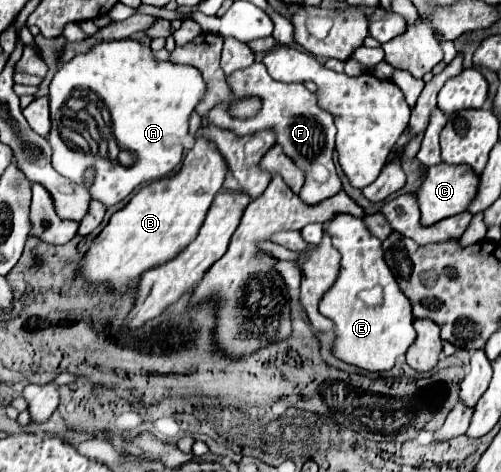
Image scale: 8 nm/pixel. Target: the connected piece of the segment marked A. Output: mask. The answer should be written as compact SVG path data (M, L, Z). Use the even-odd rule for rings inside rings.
M138 41L100 43L92 51L76 55L72 61L64 63L49 85L52 131L48 141L54 151L52 165L58 169L58 173L76 183L82 181L84 171L94 169L96 177L90 193L106 207L112 207L128 197L138 185L162 179L182 161L182 139L188 133L188 117L204 93L204 79L200 71L190 65L174 65L170 61L158 63L152 57L152 49L148 45L140 45ZM76 89L94 91L106 103L118 147L134 155L134 163L130 167L124 167L109 157L70 148L62 139L59 130L62 118L60 109Z

